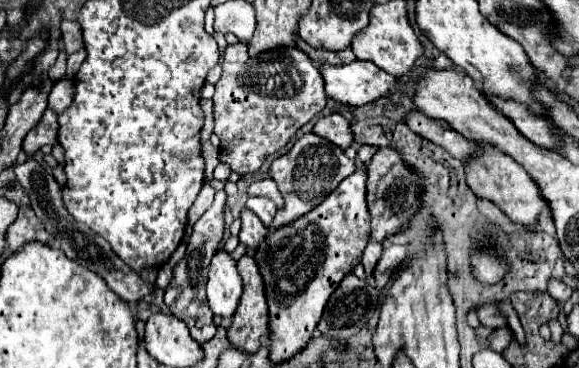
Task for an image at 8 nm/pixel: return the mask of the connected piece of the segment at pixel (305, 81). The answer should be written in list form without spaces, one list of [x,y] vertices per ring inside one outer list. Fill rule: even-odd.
[[[243,42],[225,48],[223,74],[215,84],[213,96],[215,114],[215,134],[221,140],[221,162],[229,164],[237,174],[253,174],[261,168],[267,156],[281,150],[297,134],[297,130],[315,118],[327,104],[327,94],[323,88],[323,76],[311,58],[299,48],[269,50],[257,58],[249,58]]]

